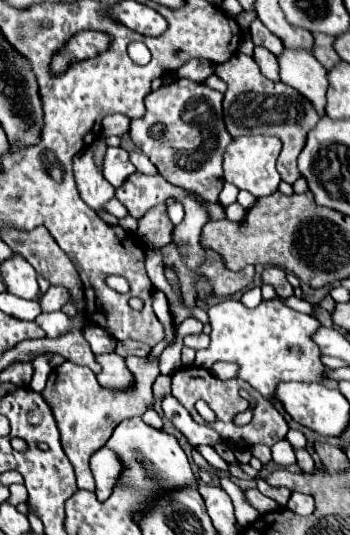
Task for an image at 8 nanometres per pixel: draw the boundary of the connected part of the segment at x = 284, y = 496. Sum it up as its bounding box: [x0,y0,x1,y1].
[258,479,290,505]

